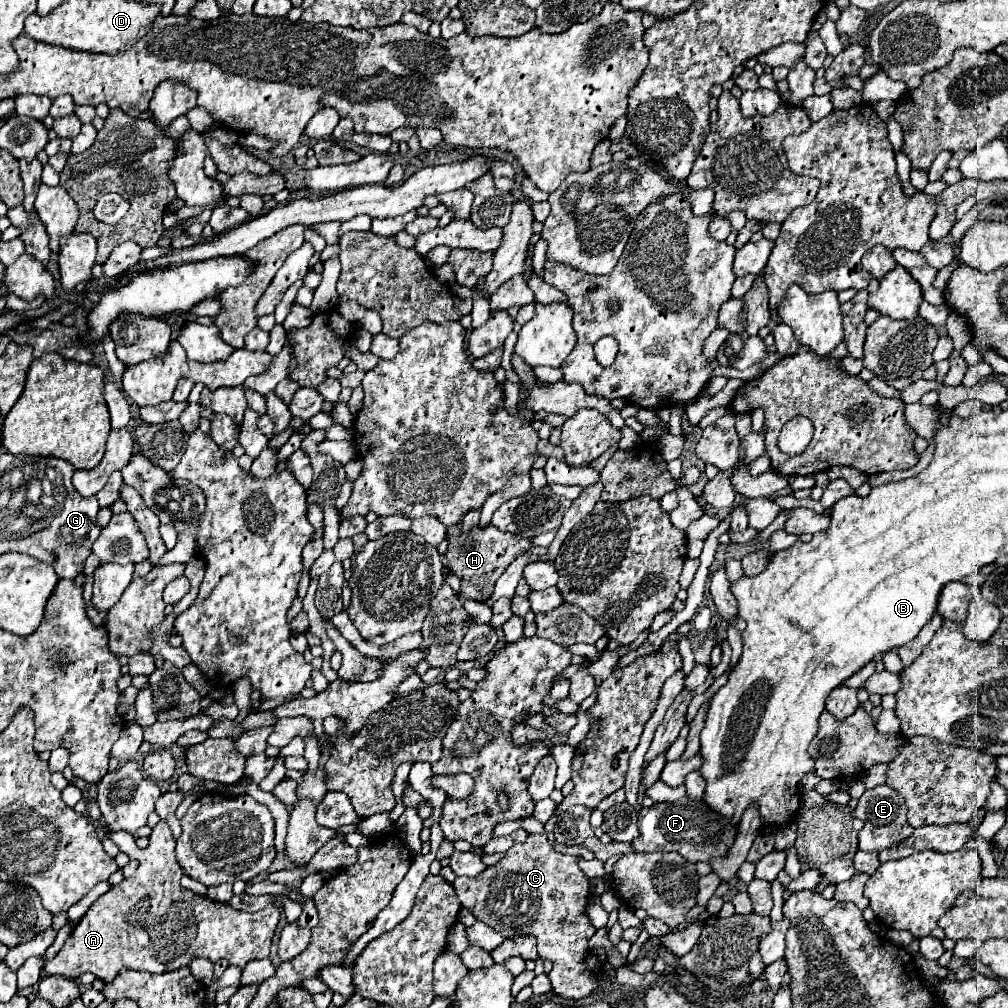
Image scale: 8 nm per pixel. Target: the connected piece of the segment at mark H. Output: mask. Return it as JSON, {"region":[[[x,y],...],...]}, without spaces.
{"region":[[[454,524],[454,528],[448,528],[448,550],[444,552],[444,570],[452,572],[460,578],[460,592],[458,596],[462,600],[476,600],[486,602],[492,596],[496,580],[504,574],[504,570],[514,562],[520,554],[524,554],[532,542],[524,536],[514,536],[510,532],[502,532],[488,526],[474,526],[468,532],[462,532],[460,524]]]}

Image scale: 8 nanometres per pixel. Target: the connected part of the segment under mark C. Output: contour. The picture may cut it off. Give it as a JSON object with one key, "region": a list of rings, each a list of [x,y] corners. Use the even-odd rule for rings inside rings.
{"region":[[[530,834],[524,844],[514,844],[498,864],[488,866],[476,878],[456,878],[454,890],[464,908],[502,936],[530,934],[538,940],[538,954],[554,962],[548,978],[556,996],[582,1000],[598,988],[600,968],[586,966],[588,940],[596,932],[586,914],[590,880],[580,870],[578,858],[552,850],[546,834]]]}

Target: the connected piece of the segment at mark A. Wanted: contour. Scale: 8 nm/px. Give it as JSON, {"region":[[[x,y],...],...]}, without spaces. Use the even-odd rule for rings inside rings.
{"region":[[[102,820],[102,824],[120,851],[138,862],[138,868],[136,868],[134,876],[124,878],[118,886],[110,888],[104,896],[100,896],[90,906],[90,910],[76,924],[76,928],[64,942],[62,950],[56,954],[56,958],[46,964],[46,968],[44,968],[46,974],[78,978],[82,972],[92,972],[102,982],[110,982],[110,980],[114,980],[116,972],[120,972],[122,968],[146,970],[150,974],[172,972],[182,966],[188,966],[194,958],[202,958],[202,956],[210,958],[212,962],[218,962],[224,958],[232,966],[244,968],[250,960],[270,956],[272,936],[274,936],[274,930],[276,930],[276,924],[280,918],[280,910],[276,906],[270,904],[258,912],[240,912],[240,910],[230,908],[230,904],[222,904],[208,896],[198,896],[198,894],[182,888],[180,878],[184,876],[184,872],[176,862],[176,854],[174,854],[176,840],[174,840],[172,830],[166,820],[160,820],[158,826],[153,828],[150,844],[146,848],[138,848],[135,838],[131,834],[112,832],[104,820]]]}

